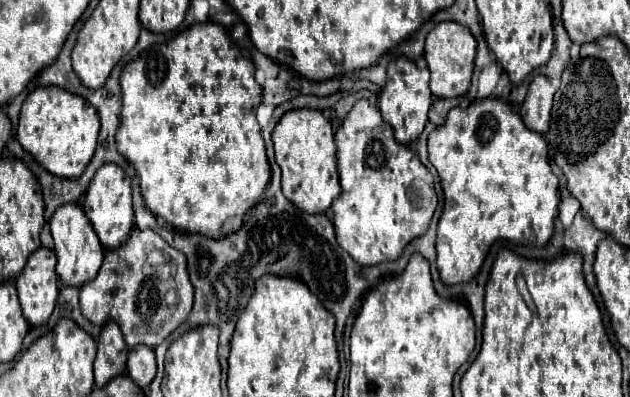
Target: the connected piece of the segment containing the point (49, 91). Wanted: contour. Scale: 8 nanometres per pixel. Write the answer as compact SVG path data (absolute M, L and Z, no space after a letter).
M38 87L22 105L16 139L48 173L64 179L76 179L84 173L94 155L98 131L100 119L88 99L60 87Z

